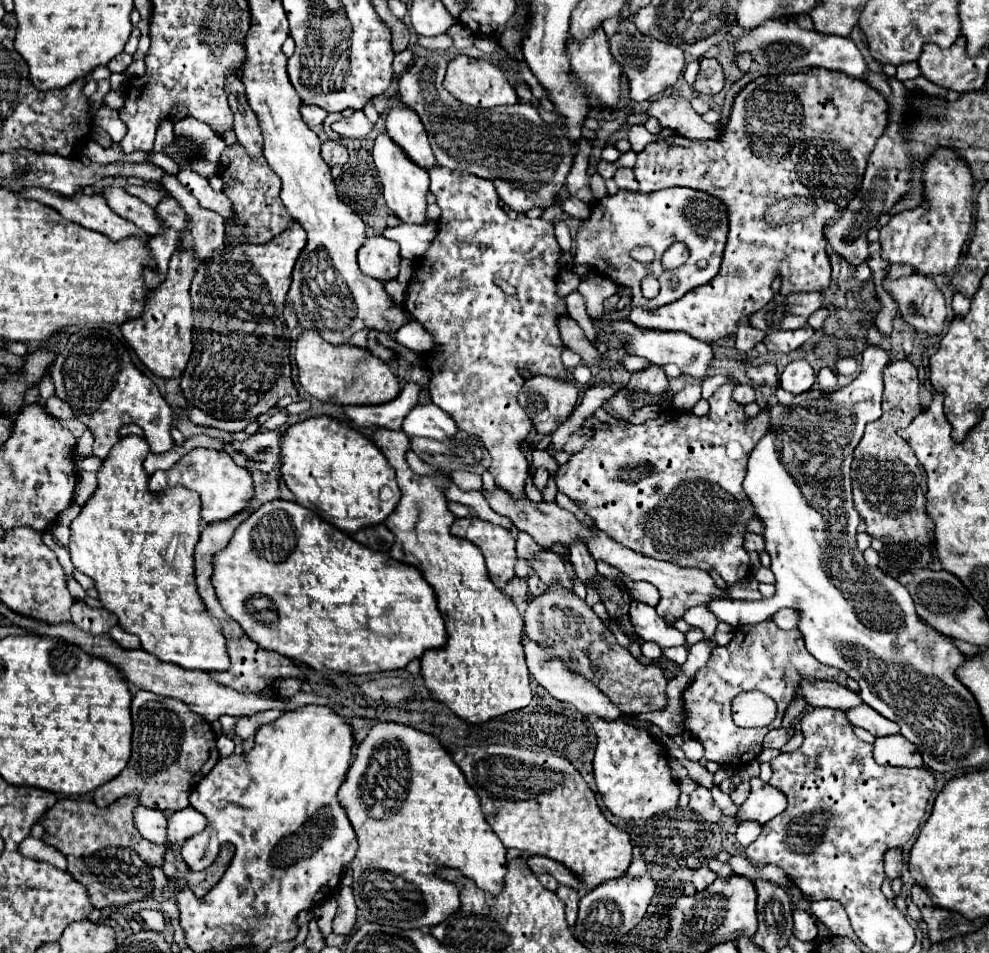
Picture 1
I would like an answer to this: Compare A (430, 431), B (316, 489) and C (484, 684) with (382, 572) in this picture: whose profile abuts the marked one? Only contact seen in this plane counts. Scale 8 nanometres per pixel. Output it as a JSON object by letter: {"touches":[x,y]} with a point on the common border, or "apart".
{"A":"apart","B":{"touches":[322,517]},"C":{"touches":[434,594]}}

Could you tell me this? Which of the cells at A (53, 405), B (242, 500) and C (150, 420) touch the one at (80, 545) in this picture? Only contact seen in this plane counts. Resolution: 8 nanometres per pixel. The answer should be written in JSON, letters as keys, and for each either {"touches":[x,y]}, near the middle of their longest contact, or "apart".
{"A":"apart","B":{"touches":[183,487]},"C":{"touches":[110,449]}}

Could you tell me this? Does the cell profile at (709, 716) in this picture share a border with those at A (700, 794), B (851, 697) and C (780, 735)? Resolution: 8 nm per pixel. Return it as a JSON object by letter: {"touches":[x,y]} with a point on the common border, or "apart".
{"A":"apart","B":{"touches":[826,680]},"C":{"touches":[763,737]}}

